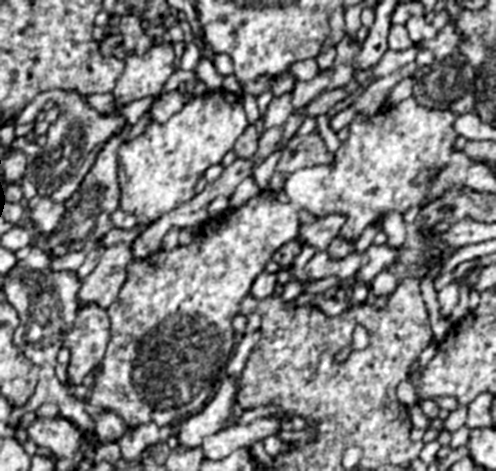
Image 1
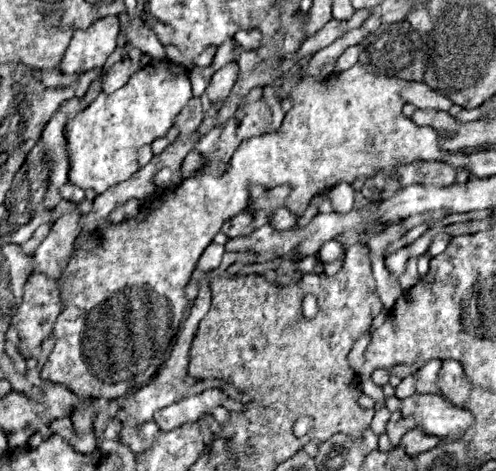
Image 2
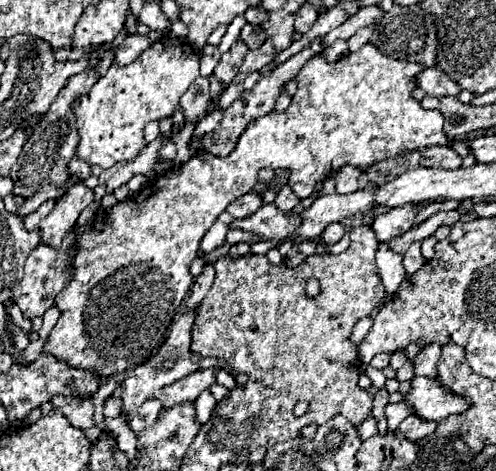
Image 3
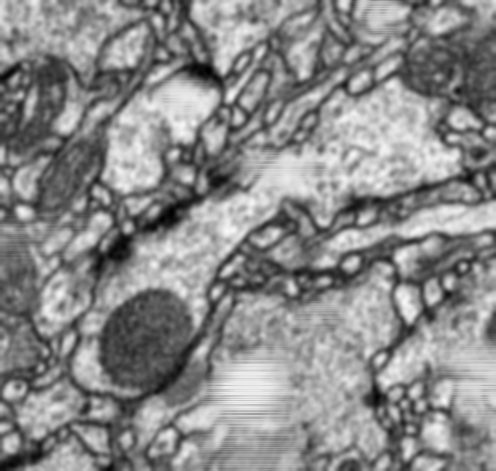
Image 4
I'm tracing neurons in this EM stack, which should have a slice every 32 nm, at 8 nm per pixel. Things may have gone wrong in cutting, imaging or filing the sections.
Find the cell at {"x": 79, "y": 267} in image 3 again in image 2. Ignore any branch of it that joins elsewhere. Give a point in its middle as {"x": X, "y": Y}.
{"x": 124, "y": 289}

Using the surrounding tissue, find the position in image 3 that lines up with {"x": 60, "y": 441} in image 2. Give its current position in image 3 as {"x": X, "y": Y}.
{"x": 60, "y": 416}

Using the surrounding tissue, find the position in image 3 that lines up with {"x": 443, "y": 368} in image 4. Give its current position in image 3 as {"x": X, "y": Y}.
{"x": 426, "y": 334}

